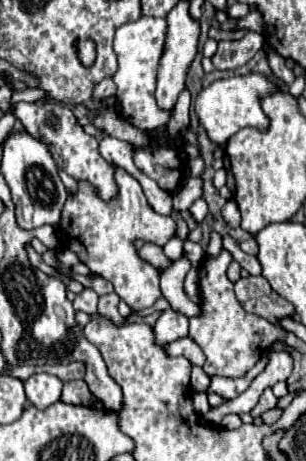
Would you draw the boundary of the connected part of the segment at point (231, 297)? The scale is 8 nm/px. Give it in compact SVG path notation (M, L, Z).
M221 251L217 257L205 257L199 265L199 289L201 289L201 313L189 319L189 337L203 349L207 361L205 373L223 377L243 377L275 341L285 341L287 331L259 315L247 313L235 293L233 283L227 279L227 267L233 261L229 251Z

